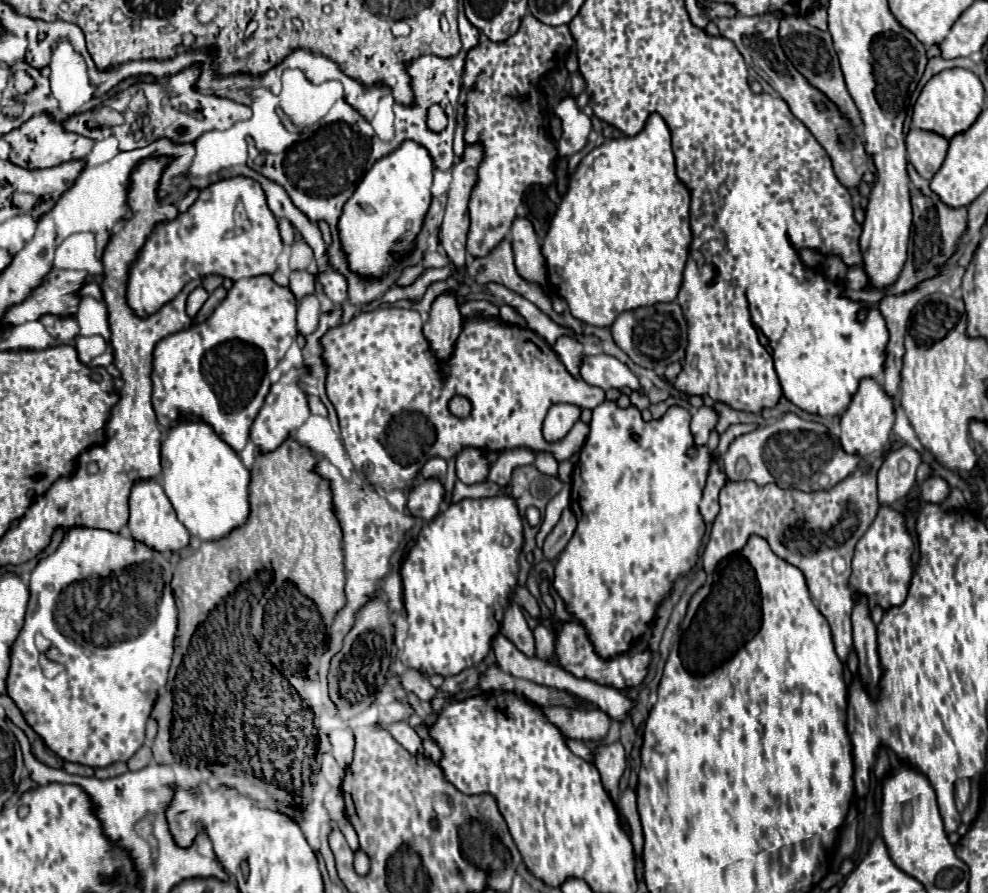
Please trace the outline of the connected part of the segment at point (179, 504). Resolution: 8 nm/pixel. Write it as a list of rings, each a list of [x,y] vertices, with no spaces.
[[[196,415],[178,417],[162,441],[162,487],[180,523],[202,541],[212,541],[240,527],[248,517],[250,471],[238,453]]]

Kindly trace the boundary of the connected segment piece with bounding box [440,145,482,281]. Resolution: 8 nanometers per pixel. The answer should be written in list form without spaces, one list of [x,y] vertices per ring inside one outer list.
[[[466,145],[466,151],[464,151],[464,159],[458,161],[454,167],[452,167],[452,183],[450,183],[450,189],[448,189],[448,203],[446,203],[446,215],[444,215],[444,223],[442,223],[442,229],[440,229],[440,243],[446,251],[446,255],[452,259],[454,267],[458,269],[456,273],[456,279],[462,281],[462,269],[464,269],[464,261],[466,261],[466,235],[468,235],[468,225],[470,225],[470,219],[468,219],[468,199],[470,199],[470,191],[476,183],[476,171],[478,171],[478,163],[482,159],[482,147],[480,145]]]

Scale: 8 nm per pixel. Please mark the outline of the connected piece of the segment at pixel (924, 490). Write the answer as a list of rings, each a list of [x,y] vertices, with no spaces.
[[[928,477],[922,485],[920,485],[920,493],[922,493],[922,499],[926,503],[942,503],[950,489],[948,489],[948,483],[940,477]]]

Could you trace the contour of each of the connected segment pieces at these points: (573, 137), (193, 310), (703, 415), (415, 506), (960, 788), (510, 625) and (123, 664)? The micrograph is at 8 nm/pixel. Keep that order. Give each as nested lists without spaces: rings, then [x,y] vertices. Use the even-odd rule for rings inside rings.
[[[566,95],[554,109],[556,117],[562,121],[562,137],[558,141],[558,153],[562,157],[574,155],[584,149],[588,135],[592,131],[590,117],[578,107],[572,95]]]
[[[198,287],[198,289],[194,289],[190,293],[186,302],[186,313],[188,313],[190,318],[194,318],[194,315],[202,309],[206,299],[208,299],[208,293],[206,293],[204,287]]]
[[[700,407],[694,415],[692,415],[692,423],[690,423],[690,431],[692,431],[692,437],[694,437],[694,443],[700,447],[700,445],[706,445],[708,441],[708,435],[710,431],[714,429],[718,421],[718,415],[714,409],[710,407]]]
[[[430,477],[426,481],[420,481],[408,497],[408,509],[414,517],[422,517],[426,521],[434,519],[440,511],[440,505],[444,501],[444,485],[440,479]]]
[[[958,779],[954,785],[954,797],[958,811],[964,811],[964,807],[970,801],[970,779]]]
[[[512,603],[506,613],[504,613],[504,621],[502,621],[502,629],[500,633],[504,637],[508,637],[524,655],[532,657],[534,655],[534,637],[532,637],[532,631],[522,615],[522,609]]]
[[[88,527],[66,529],[66,535],[64,535],[62,543],[58,545],[58,549],[52,555],[48,555],[46,559],[40,559],[36,569],[32,571],[26,621],[24,621],[24,627],[22,627],[18,639],[10,647],[10,673],[8,673],[6,685],[8,685],[10,699],[22,711],[26,723],[44,739],[46,747],[50,751],[54,751],[58,757],[62,757],[64,761],[88,765],[88,767],[94,767],[94,769],[96,767],[108,767],[116,761],[126,763],[142,747],[142,743],[146,739],[146,735],[144,735],[146,721],[148,721],[150,711],[156,703],[158,689],[164,687],[166,681],[168,681],[168,671],[170,671],[174,645],[176,645],[174,641],[176,641],[176,631],[178,631],[178,609],[176,609],[176,603],[174,603],[170,581],[172,581],[172,567],[162,553],[158,553],[158,551],[150,549],[148,545],[132,539],[130,535],[120,535],[120,533],[112,533],[112,531],[106,531],[106,529],[88,529]],[[36,633],[46,635],[46,639],[50,639],[54,643],[54,647],[60,653],[60,661],[66,665],[66,669],[62,673],[58,673],[54,679],[46,679],[42,675],[40,665],[38,665],[38,651],[36,651],[36,645],[34,645]]]

